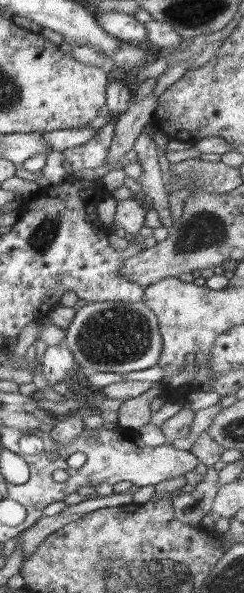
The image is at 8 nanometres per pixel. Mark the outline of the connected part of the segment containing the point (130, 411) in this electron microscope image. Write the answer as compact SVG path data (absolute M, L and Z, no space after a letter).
M162 381L154 382L144 393L138 397L127 399L116 411L117 425L122 429L139 429L142 425L150 423L152 411L150 403L164 391Z

